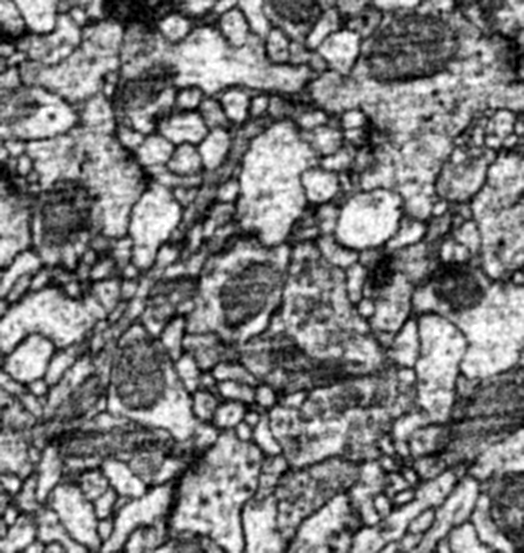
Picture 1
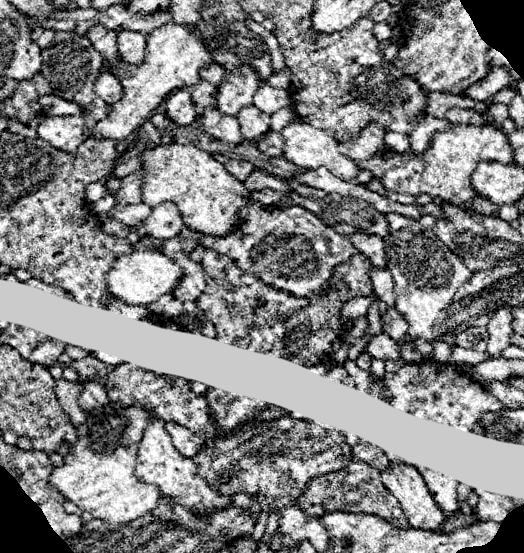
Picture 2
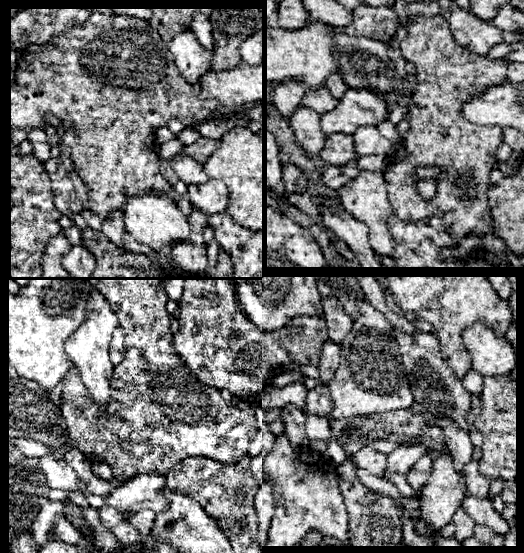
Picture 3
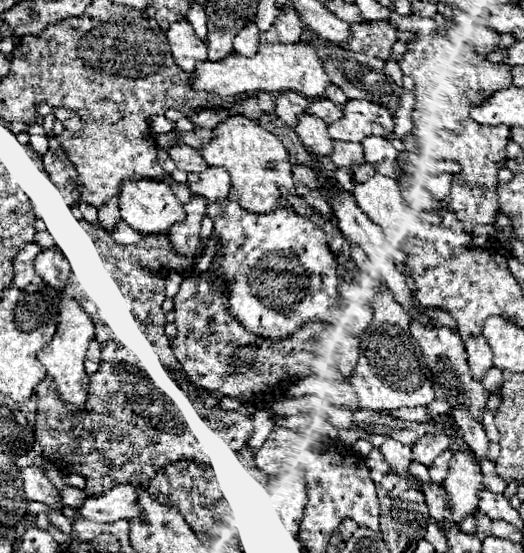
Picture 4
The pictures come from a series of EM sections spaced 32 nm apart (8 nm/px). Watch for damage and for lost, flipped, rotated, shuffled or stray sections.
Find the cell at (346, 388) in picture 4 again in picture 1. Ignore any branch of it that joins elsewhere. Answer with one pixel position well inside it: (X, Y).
(204, 405)

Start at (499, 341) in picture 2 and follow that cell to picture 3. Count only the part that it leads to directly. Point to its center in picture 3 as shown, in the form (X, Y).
(403, 457)

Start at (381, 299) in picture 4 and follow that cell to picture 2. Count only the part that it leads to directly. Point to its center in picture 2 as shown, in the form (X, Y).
(427, 272)

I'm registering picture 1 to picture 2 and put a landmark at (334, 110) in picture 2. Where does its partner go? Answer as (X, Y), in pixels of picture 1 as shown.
(111, 198)

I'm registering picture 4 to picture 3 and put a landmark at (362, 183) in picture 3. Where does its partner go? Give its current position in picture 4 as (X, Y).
(376, 186)

